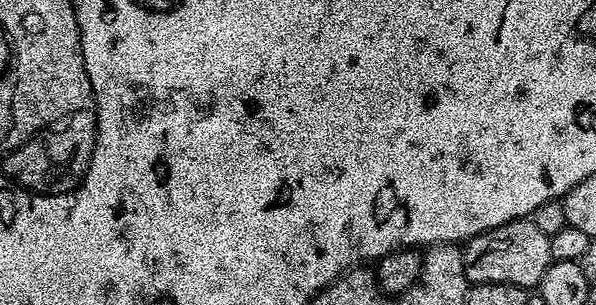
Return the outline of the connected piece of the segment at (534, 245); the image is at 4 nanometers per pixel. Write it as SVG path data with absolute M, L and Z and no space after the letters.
M518 218L476 238L469 238L462 252L465 276L471 284L513 284L535 288L553 261L549 235L541 232L530 218Z

